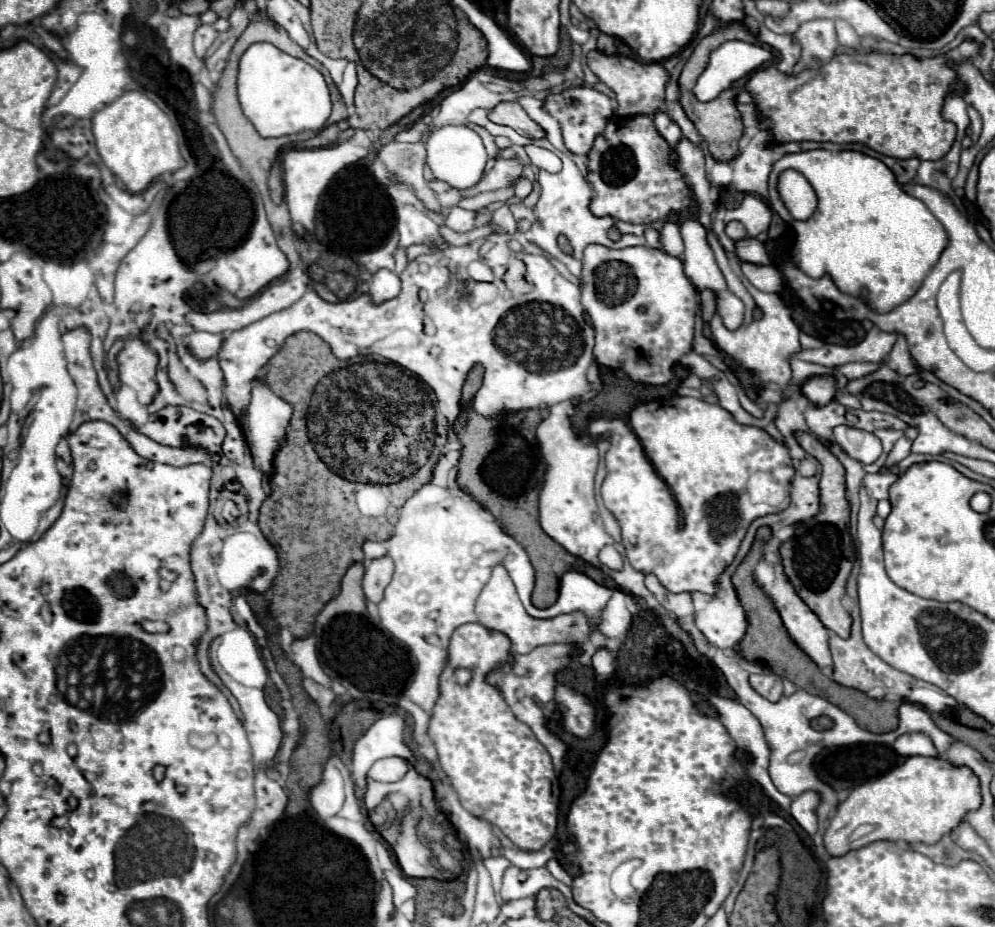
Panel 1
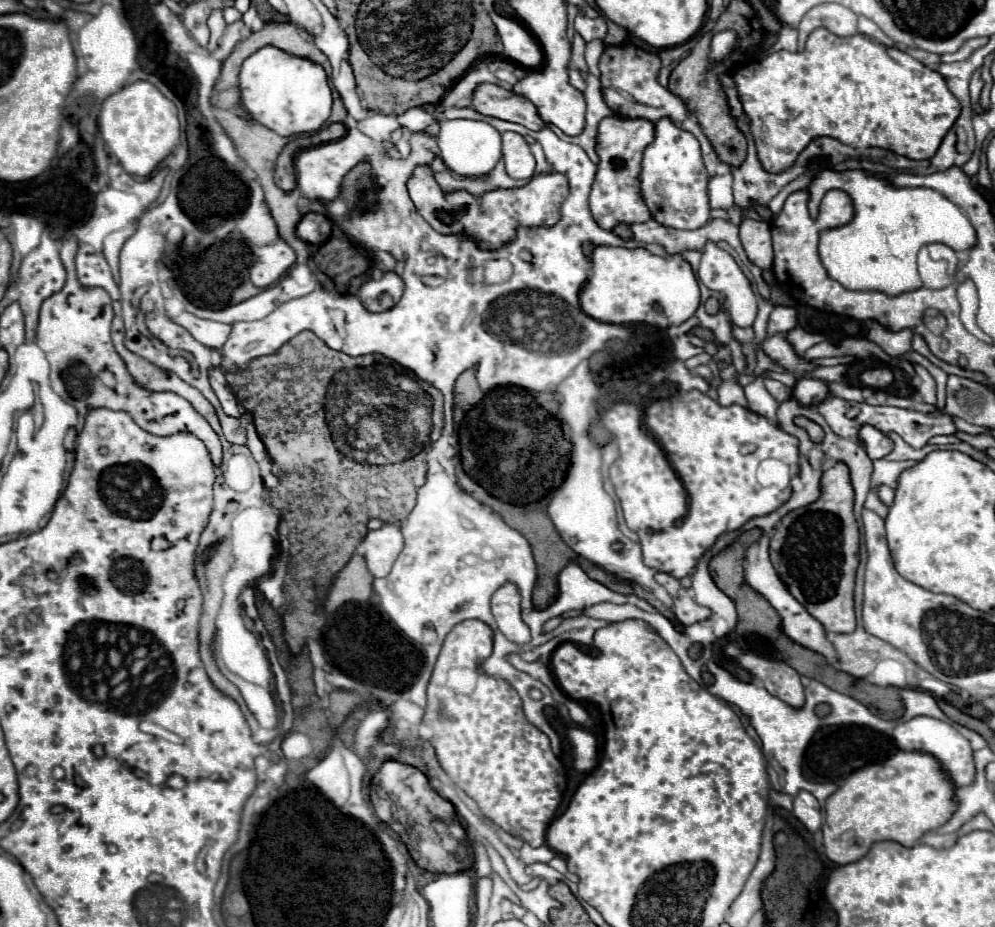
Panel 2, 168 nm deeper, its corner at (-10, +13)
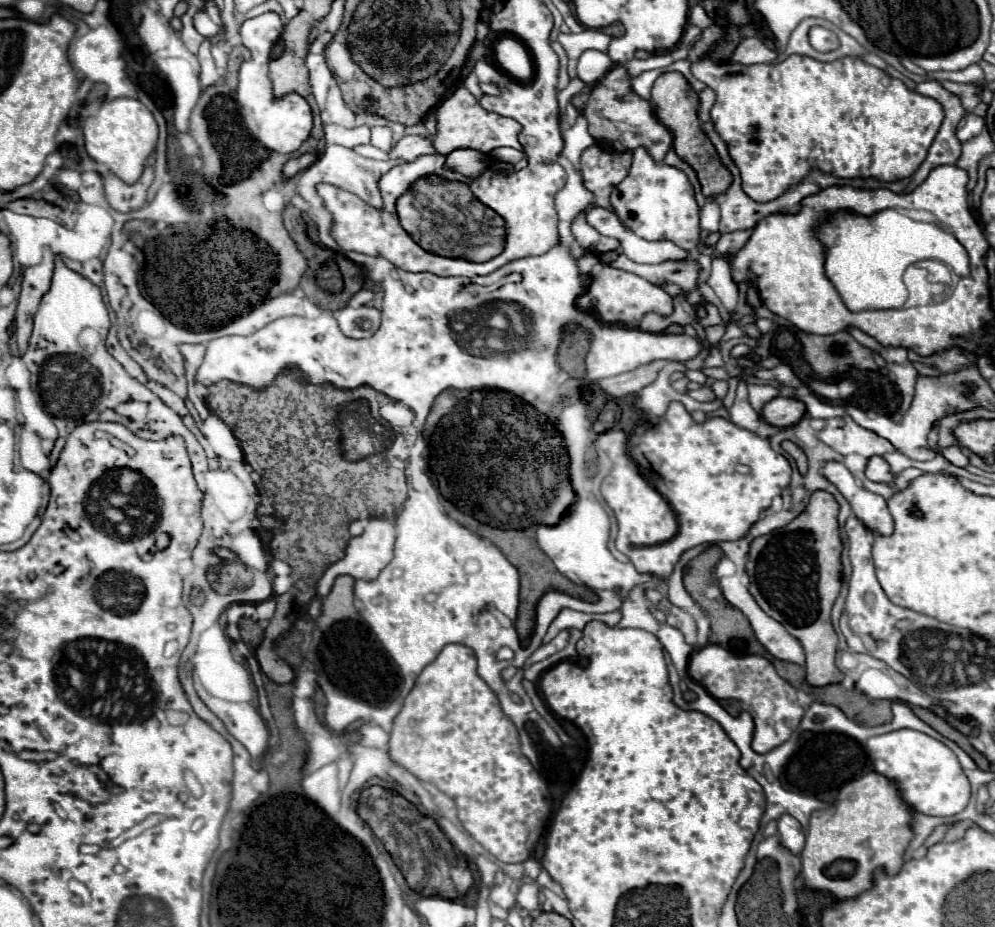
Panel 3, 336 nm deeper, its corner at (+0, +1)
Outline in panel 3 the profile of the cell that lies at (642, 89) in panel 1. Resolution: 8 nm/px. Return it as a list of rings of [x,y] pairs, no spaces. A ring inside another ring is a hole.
[[[613,66],[591,90],[589,94],[589,102],[585,106],[585,118],[589,122],[589,132],[599,140],[609,144],[611,148],[617,150],[635,150],[637,146],[647,146],[649,154],[653,154],[653,158],[657,158],[657,162],[663,162],[667,150],[671,148],[673,136],[669,132],[669,128],[661,126],[661,122],[657,122],[655,110],[649,104],[649,100],[637,96],[631,88],[631,78],[627,74],[627,70],[623,66]]]

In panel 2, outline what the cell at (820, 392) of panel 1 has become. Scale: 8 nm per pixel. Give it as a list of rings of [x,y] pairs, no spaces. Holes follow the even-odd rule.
[[[801,378],[793,386],[793,398],[797,402],[803,402],[803,406],[815,406],[823,402],[823,398],[829,394],[829,388],[825,382],[815,378]]]

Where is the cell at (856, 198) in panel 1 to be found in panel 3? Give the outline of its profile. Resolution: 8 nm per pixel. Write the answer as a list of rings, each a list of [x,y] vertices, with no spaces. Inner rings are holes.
[[[893,208],[879,210],[871,216],[853,210],[831,212],[819,222],[815,236],[825,248],[825,276],[853,312],[903,308],[907,288],[903,286],[901,276],[909,264],[919,260],[939,260],[959,276],[969,274],[967,250],[949,230],[939,224],[911,220]]]

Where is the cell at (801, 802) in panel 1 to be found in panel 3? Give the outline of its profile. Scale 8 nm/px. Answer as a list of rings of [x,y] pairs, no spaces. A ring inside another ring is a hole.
[[[783,814],[779,818],[779,834],[781,834],[781,844],[789,848],[793,854],[799,854],[805,846],[805,832],[801,830],[801,824],[797,818],[791,814]]]

